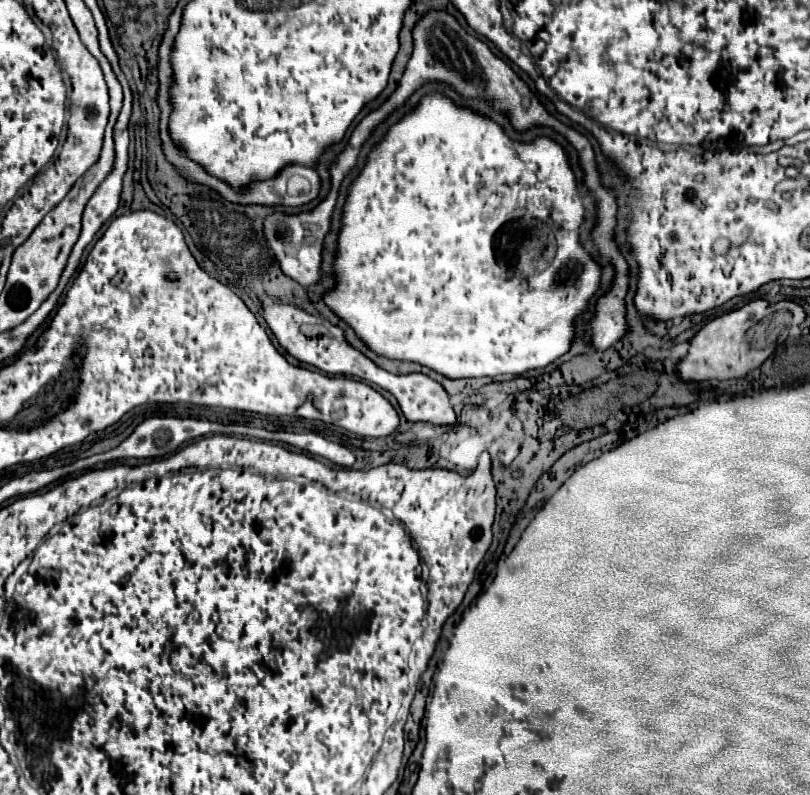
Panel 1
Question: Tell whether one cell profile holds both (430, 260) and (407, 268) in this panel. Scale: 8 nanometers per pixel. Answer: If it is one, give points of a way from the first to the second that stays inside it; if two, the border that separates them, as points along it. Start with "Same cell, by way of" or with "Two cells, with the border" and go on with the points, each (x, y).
Same cell, by way of (418, 264)

